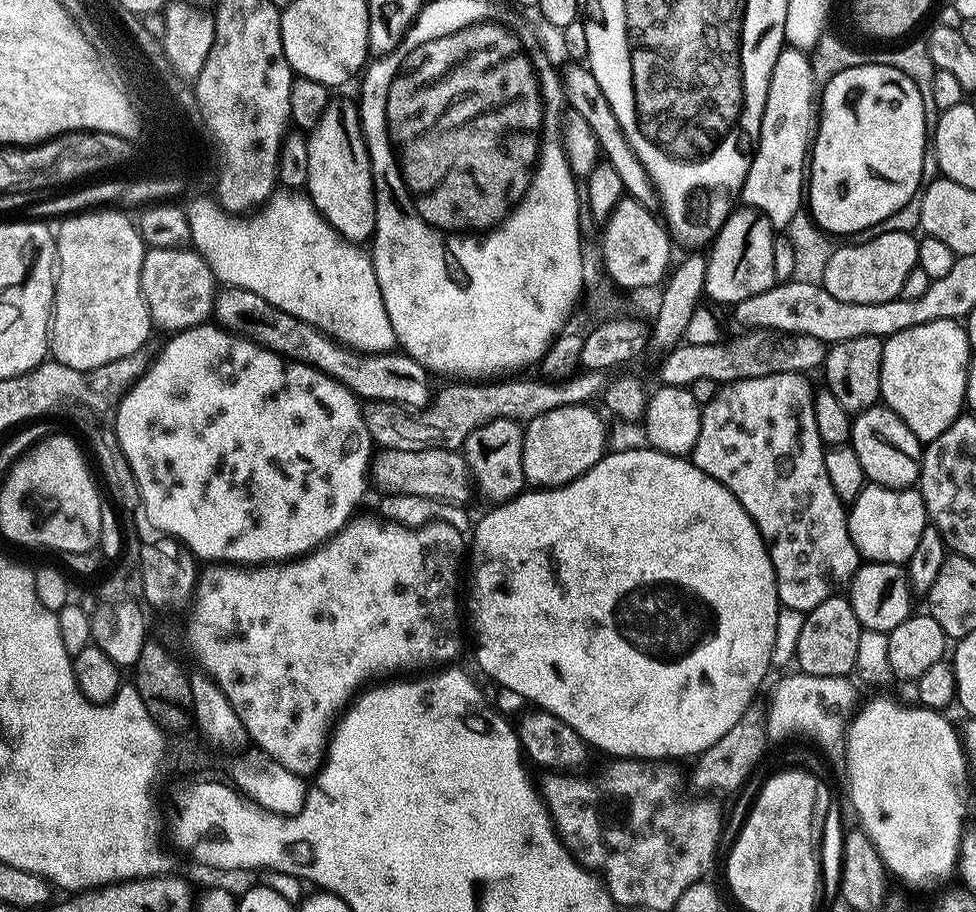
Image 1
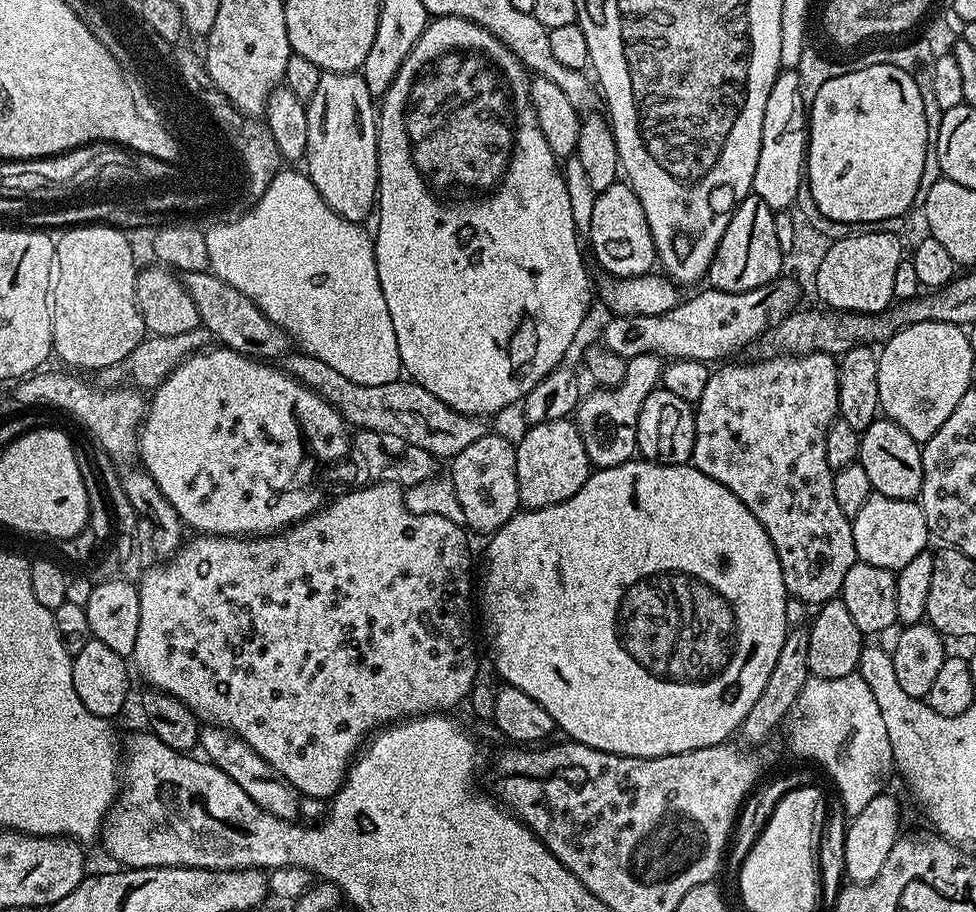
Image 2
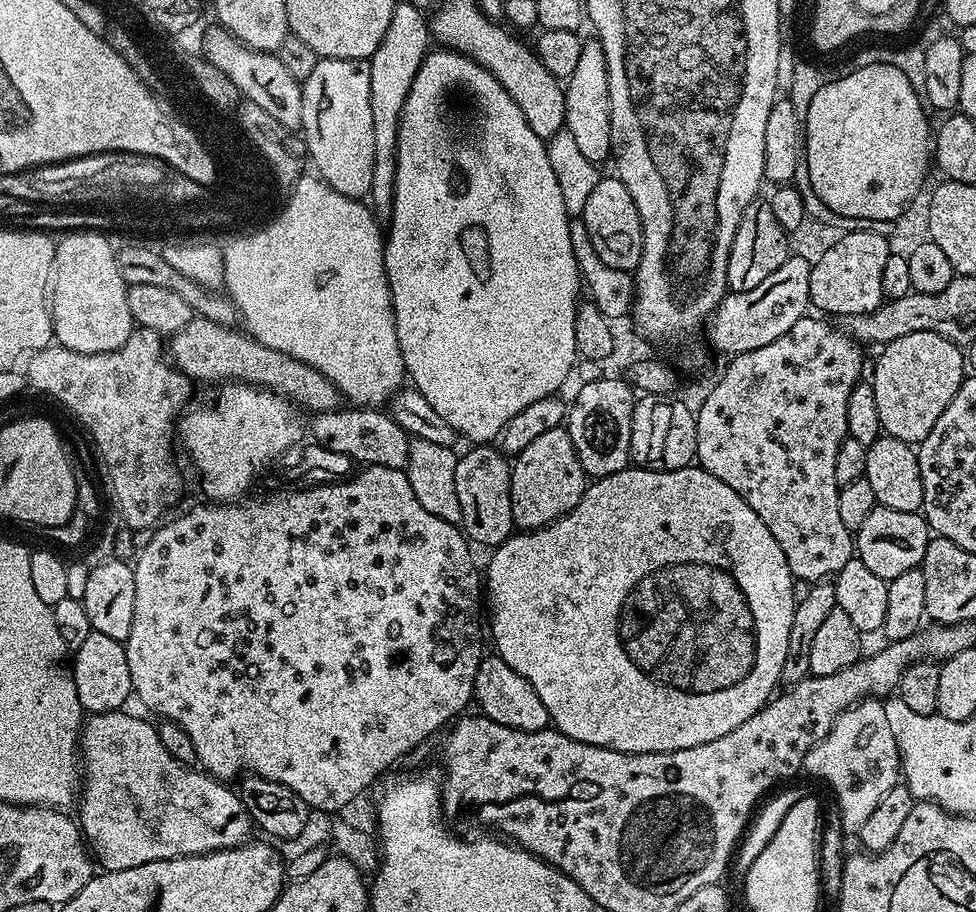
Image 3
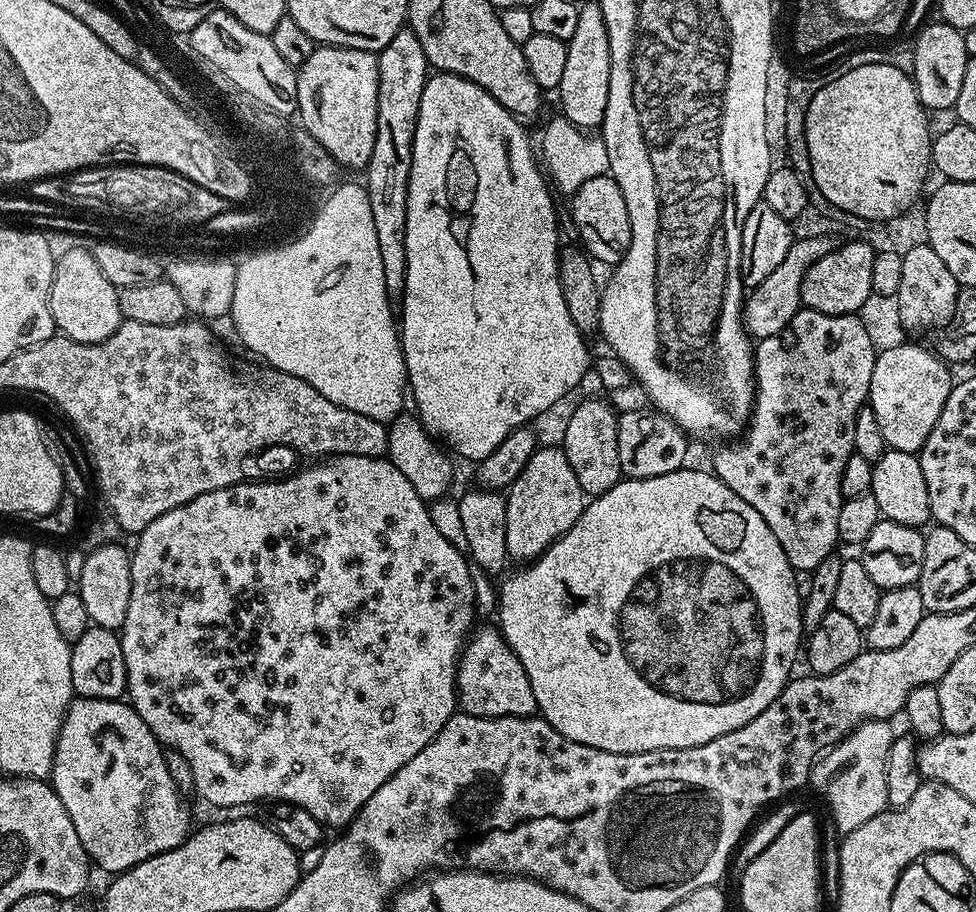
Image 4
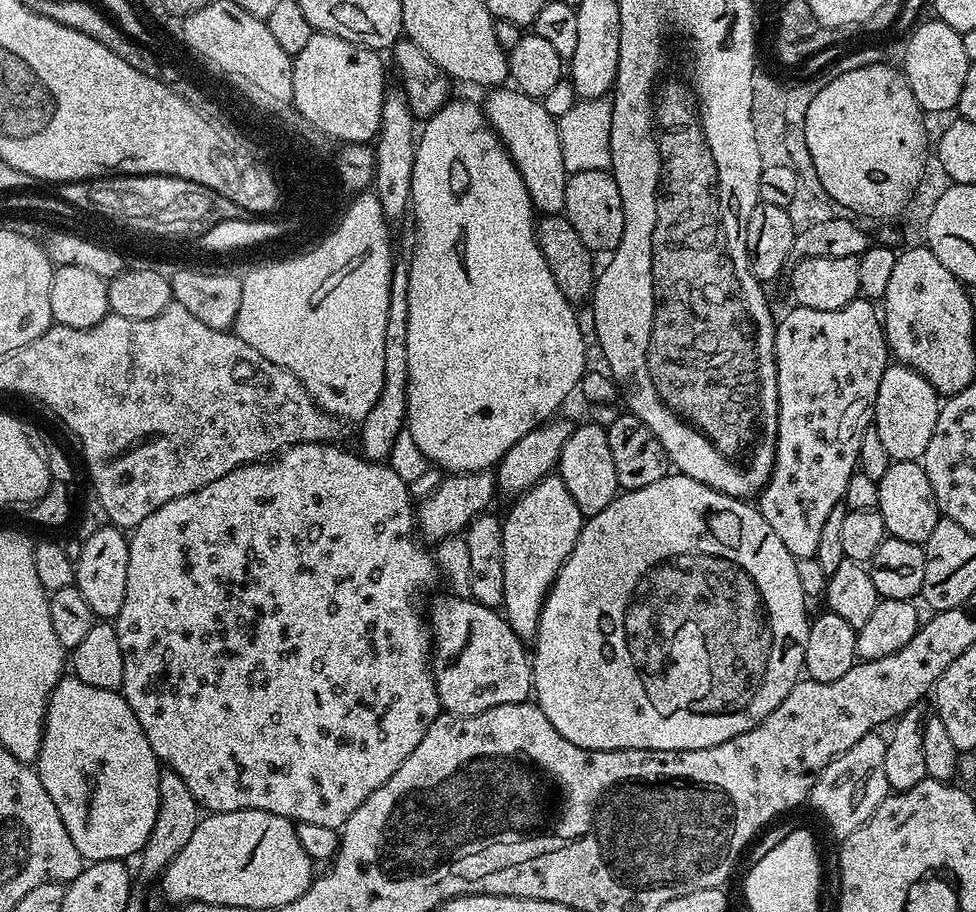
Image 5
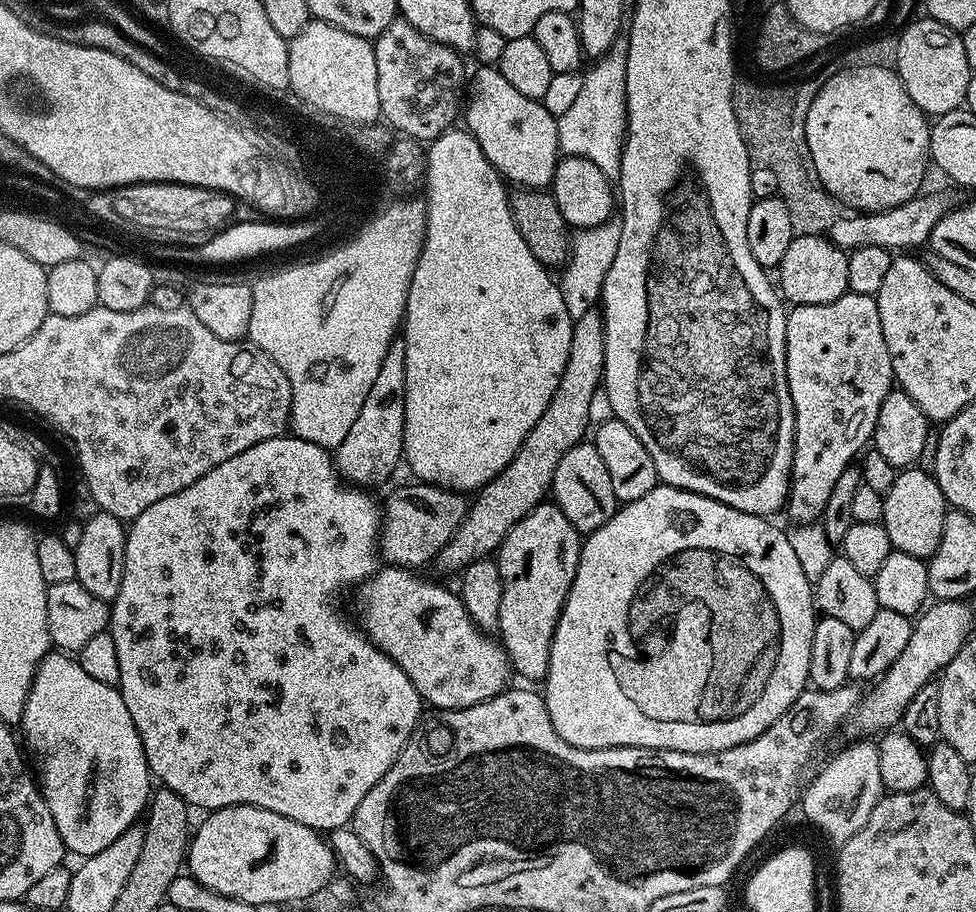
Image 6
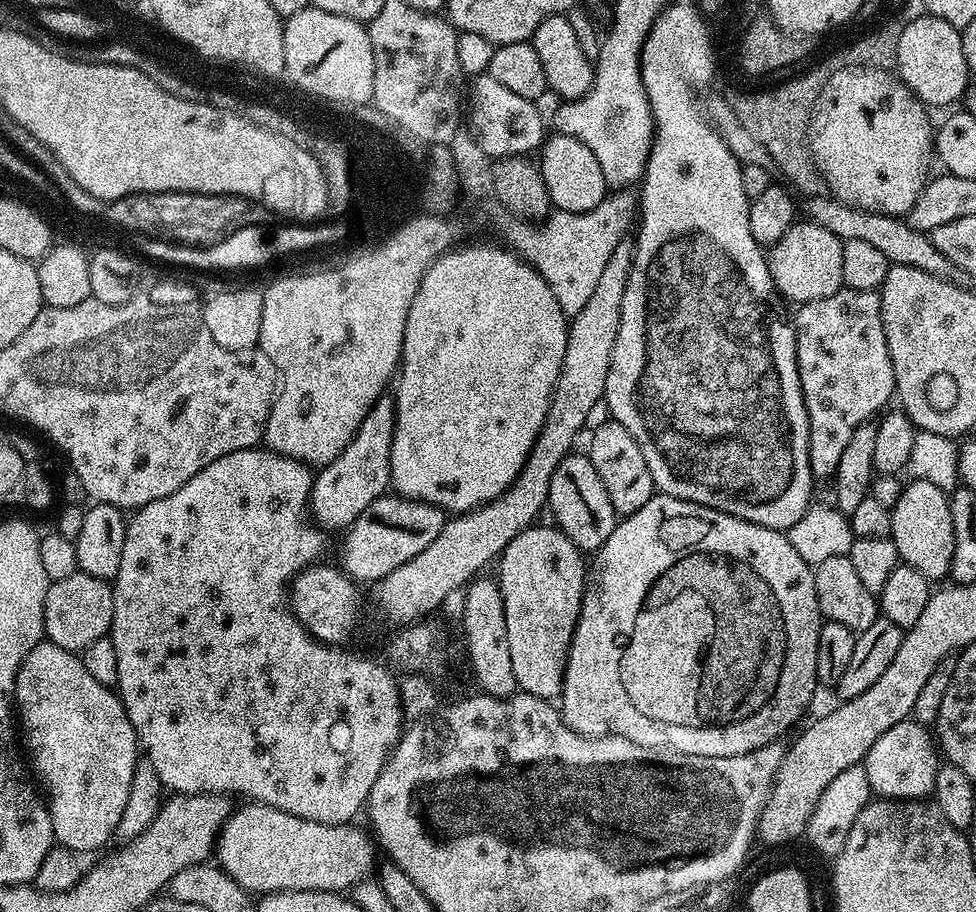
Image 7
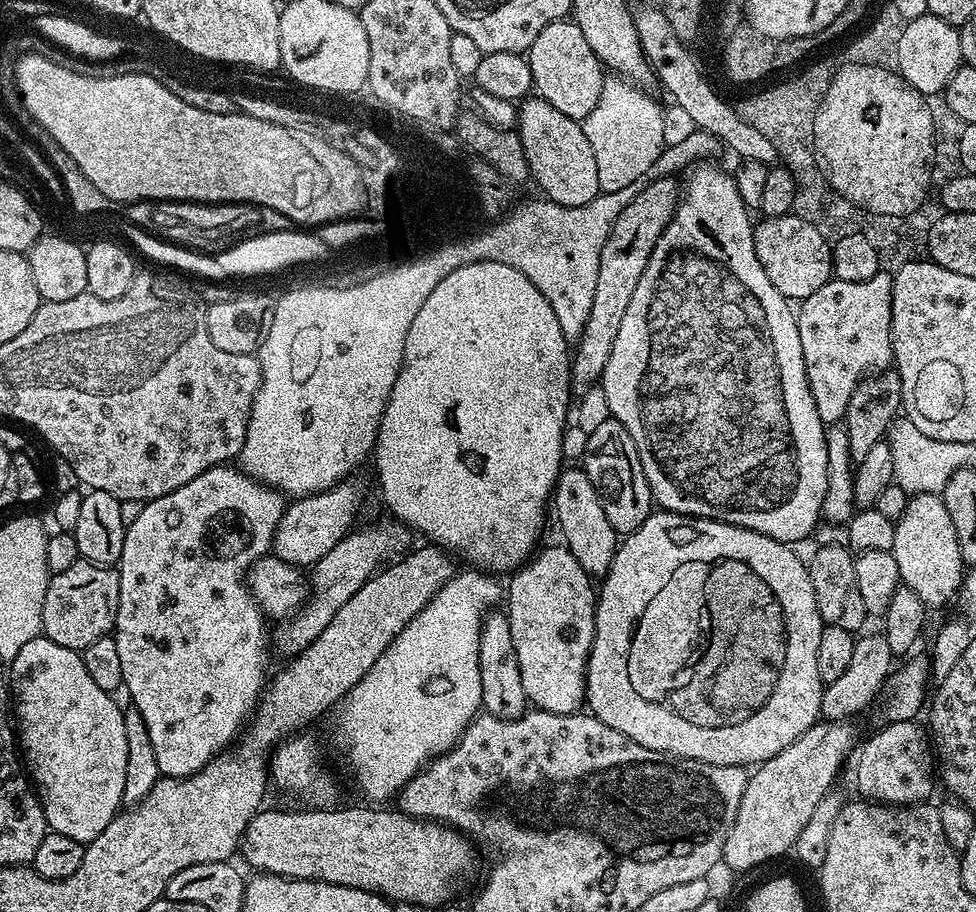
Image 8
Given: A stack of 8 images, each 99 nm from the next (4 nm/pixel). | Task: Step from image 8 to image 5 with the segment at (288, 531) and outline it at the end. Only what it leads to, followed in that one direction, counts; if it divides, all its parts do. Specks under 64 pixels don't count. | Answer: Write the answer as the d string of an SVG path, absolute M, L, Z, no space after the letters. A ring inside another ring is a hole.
M393 263L390 278L390 306L386 310L386 358L384 359L384 381L382 394L378 394L378 402L366 414L359 425L360 448L365 460L384 462L389 459L391 446L395 436L406 428L408 418L408 359L406 358L406 322L410 318L408 291L410 290L410 274L408 264Z

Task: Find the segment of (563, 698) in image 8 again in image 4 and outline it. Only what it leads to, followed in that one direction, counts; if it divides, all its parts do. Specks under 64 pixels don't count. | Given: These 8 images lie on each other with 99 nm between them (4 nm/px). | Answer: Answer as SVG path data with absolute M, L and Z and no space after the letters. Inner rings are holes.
M537 447L536 453L526 462L522 474L506 490L506 550L509 557L516 562L531 562L549 548L578 518L584 513L586 497L578 477L574 474L574 466L566 458L563 447Z

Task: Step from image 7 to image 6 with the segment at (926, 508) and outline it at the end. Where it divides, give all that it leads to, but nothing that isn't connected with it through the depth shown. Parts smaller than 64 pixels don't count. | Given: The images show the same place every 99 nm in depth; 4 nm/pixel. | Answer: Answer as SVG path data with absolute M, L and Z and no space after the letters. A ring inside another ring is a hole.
M913 466L897 471L894 486L884 493L883 526L886 534L890 534L890 542L897 552L905 552L918 559L927 561L938 550L938 542L942 542L942 522L946 522L946 514L950 505L944 499L936 477L931 471Z

